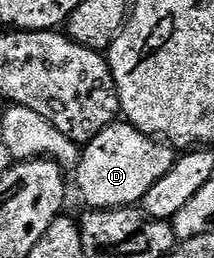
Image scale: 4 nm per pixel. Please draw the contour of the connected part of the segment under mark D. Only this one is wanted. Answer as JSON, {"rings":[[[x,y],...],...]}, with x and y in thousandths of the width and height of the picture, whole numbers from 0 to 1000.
{"rings":[[[542,477],[491,492],[472,523],[383,566],[369,632],[341,655],[350,717],[411,814],[631,802],[664,787],[734,694],[790,678],[822,605],[804,566],[678,523],[617,484]]]}

